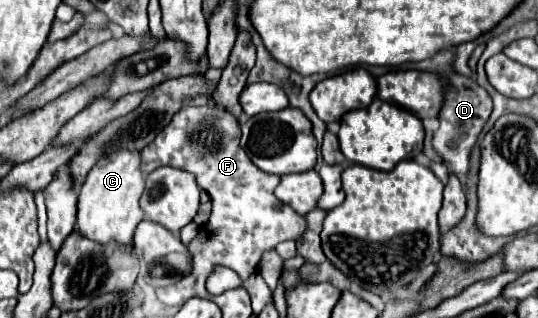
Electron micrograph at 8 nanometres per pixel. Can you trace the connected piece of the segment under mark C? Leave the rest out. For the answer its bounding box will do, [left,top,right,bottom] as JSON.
[78,149,144,245]

